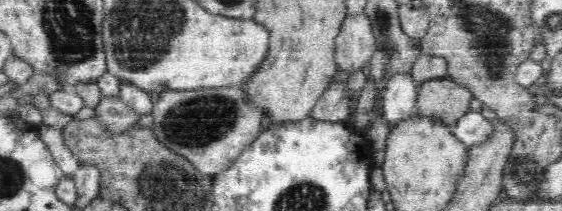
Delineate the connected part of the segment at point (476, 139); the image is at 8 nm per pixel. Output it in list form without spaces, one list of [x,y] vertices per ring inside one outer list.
[[[466,111],[451,127],[454,136],[462,141],[466,146],[474,146],[488,140],[493,133],[496,119],[487,119],[481,112]]]

